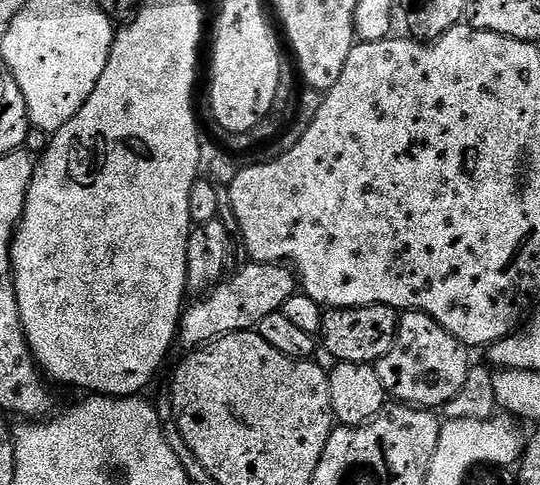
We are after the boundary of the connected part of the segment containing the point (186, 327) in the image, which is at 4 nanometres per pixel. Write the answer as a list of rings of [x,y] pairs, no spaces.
[[[252,261],[240,265],[237,272],[230,276],[224,277],[205,296],[192,301],[195,303],[192,306],[190,303],[184,309],[177,339],[180,347],[198,348],[226,334],[237,334],[240,330],[254,331],[259,322],[265,320],[265,316],[280,313],[285,300],[297,292],[296,275],[283,264]]]

